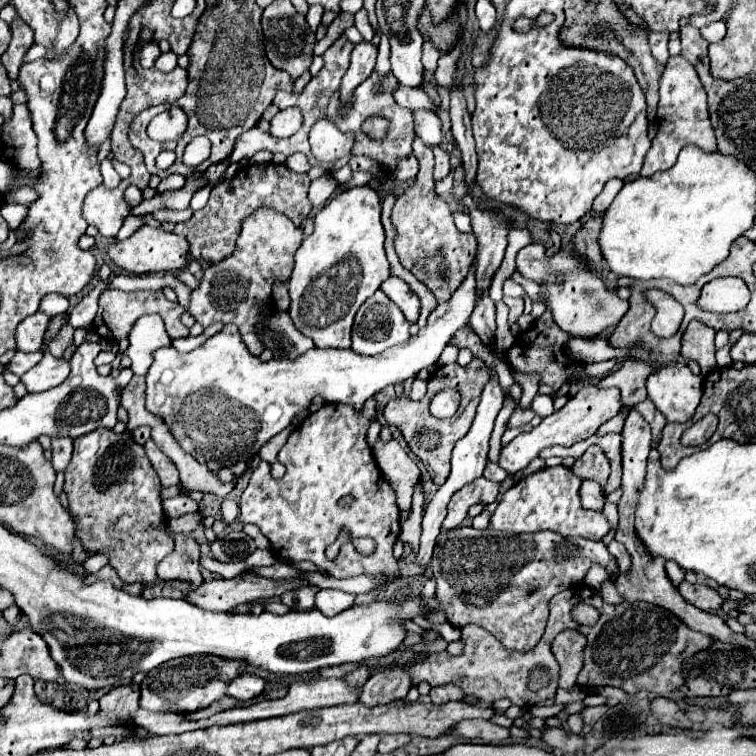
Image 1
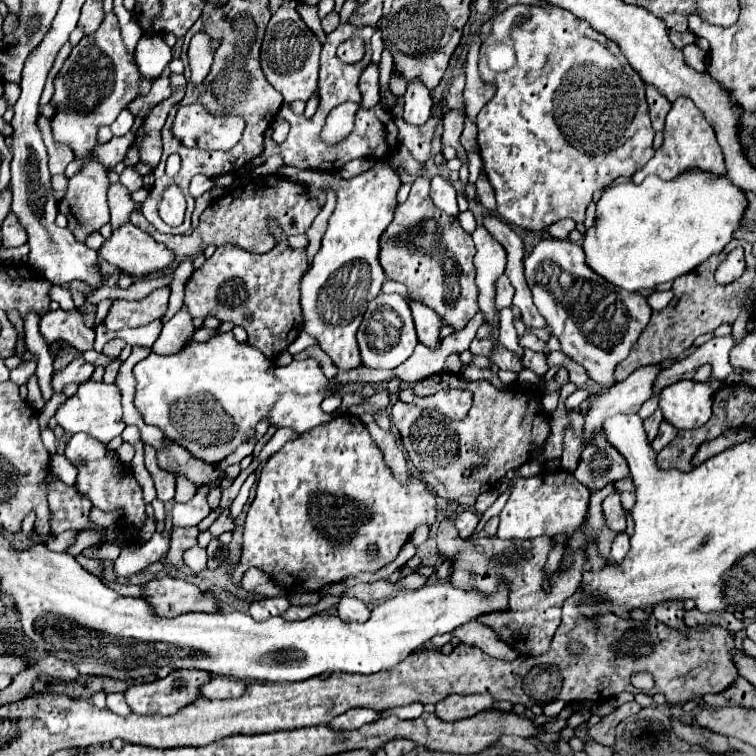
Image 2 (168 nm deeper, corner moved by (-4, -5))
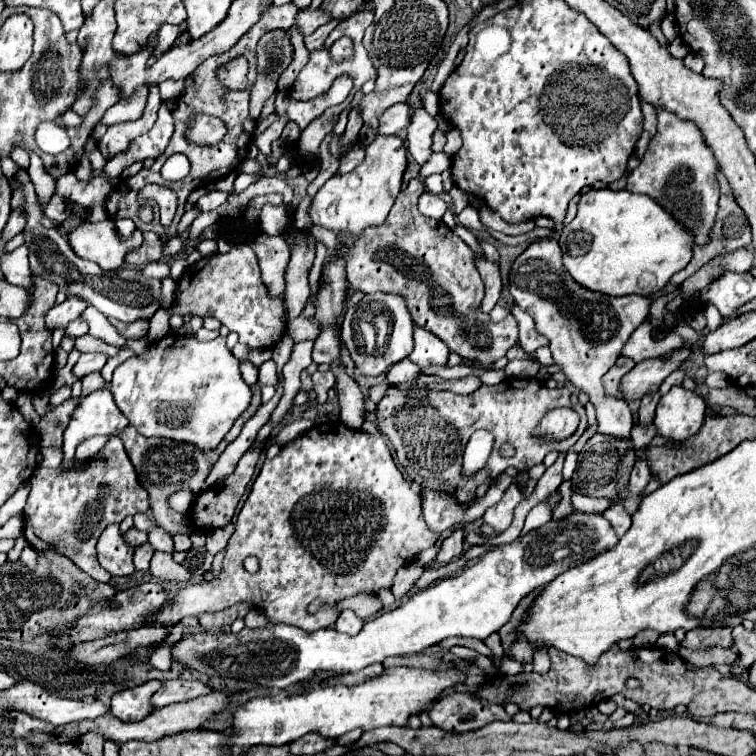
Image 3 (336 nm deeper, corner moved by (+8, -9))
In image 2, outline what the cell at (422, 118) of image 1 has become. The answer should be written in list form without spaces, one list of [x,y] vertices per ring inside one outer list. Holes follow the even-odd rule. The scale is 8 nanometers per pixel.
[[[412,82],[412,86],[408,86],[406,90],[406,104],[404,104],[404,120],[408,124],[414,126],[422,126],[428,122],[430,118],[430,110],[432,110],[432,98],[430,98],[430,90],[426,86],[422,86],[420,82]]]

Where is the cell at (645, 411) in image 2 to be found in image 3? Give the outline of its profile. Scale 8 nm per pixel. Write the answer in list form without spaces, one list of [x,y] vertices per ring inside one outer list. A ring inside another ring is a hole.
[[[676,370],[676,372],[672,372],[670,376],[668,376],[665,381],[661,384],[659,388],[659,394],[665,395],[672,386],[678,386],[678,384],[682,384],[682,380],[684,380],[684,372],[682,370]]]

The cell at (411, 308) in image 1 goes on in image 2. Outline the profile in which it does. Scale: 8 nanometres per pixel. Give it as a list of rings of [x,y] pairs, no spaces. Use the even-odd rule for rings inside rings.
[[[410,300],[410,310],[416,322],[416,332],[418,332],[418,340],[430,348],[430,350],[438,350],[442,336],[440,336],[440,328],[444,326],[440,322],[440,316],[434,310],[428,310],[426,306],[420,306],[420,302],[412,302]]]

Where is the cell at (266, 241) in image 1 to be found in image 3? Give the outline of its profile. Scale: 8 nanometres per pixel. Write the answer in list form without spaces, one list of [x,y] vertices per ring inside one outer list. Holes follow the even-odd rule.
[[[236,246],[226,254],[212,254],[206,256],[202,260],[198,260],[192,268],[188,266],[182,274],[182,278],[178,280],[176,286],[176,296],[174,296],[174,306],[170,308],[160,308],[149,320],[149,330],[146,335],[148,342],[158,342],[168,334],[170,330],[170,316],[180,314],[180,316],[212,316],[216,320],[222,322],[222,326],[226,326],[230,332],[236,332],[240,336],[240,342],[246,344],[248,348],[274,348],[284,332],[286,332],[286,308],[284,308],[284,294],[272,298],[268,286],[262,282],[260,278],[260,266],[258,266],[258,258],[254,254],[254,250],[250,246]]]

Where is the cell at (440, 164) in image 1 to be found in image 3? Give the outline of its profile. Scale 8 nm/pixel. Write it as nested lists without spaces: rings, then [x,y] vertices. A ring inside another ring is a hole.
[[[424,192],[422,196],[420,196],[420,212],[422,215],[435,219],[441,220],[444,212],[446,212],[446,202],[440,198],[440,196],[436,196],[434,192]]]

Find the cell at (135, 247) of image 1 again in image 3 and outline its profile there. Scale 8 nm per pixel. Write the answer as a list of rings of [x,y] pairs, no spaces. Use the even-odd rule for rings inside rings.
[[[104,220],[104,222],[98,222],[98,224],[92,224],[92,222],[84,222],[80,224],[78,228],[74,228],[70,234],[68,234],[68,242],[72,246],[72,250],[76,250],[76,254],[80,258],[88,258],[92,262],[96,262],[102,270],[120,270],[124,264],[126,264],[126,256],[134,250],[138,250],[138,246],[142,244],[142,232],[136,230],[132,234],[132,238],[122,238],[114,226],[112,220]]]

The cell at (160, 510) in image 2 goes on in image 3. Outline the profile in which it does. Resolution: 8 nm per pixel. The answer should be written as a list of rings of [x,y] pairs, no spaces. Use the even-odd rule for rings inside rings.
[[[149,542],[137,547],[134,552],[133,563],[137,570],[148,571],[154,549]]]

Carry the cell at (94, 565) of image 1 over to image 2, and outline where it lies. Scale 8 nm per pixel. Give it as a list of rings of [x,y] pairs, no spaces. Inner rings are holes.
[[[154,534],[152,540],[146,544],[126,546],[120,552],[113,571],[118,578],[130,578],[130,576],[138,574],[140,570],[144,570],[148,564],[158,562],[160,556],[168,550],[168,546],[170,546],[170,542],[164,534]]]

